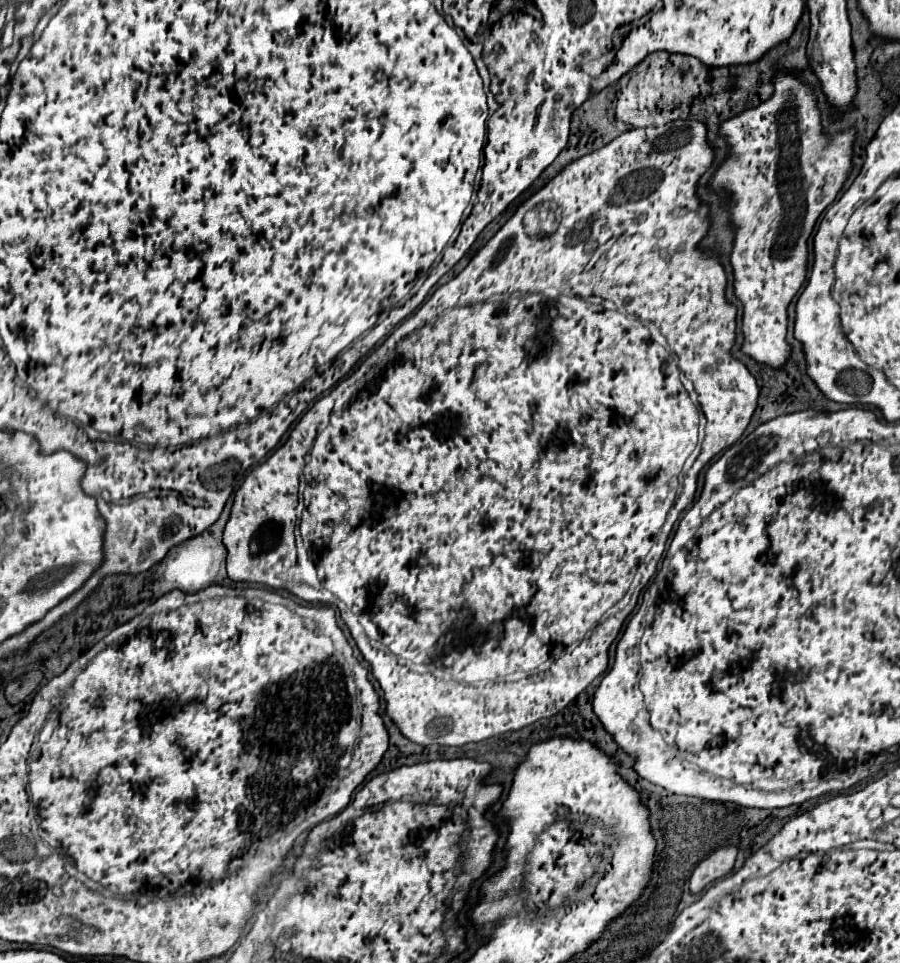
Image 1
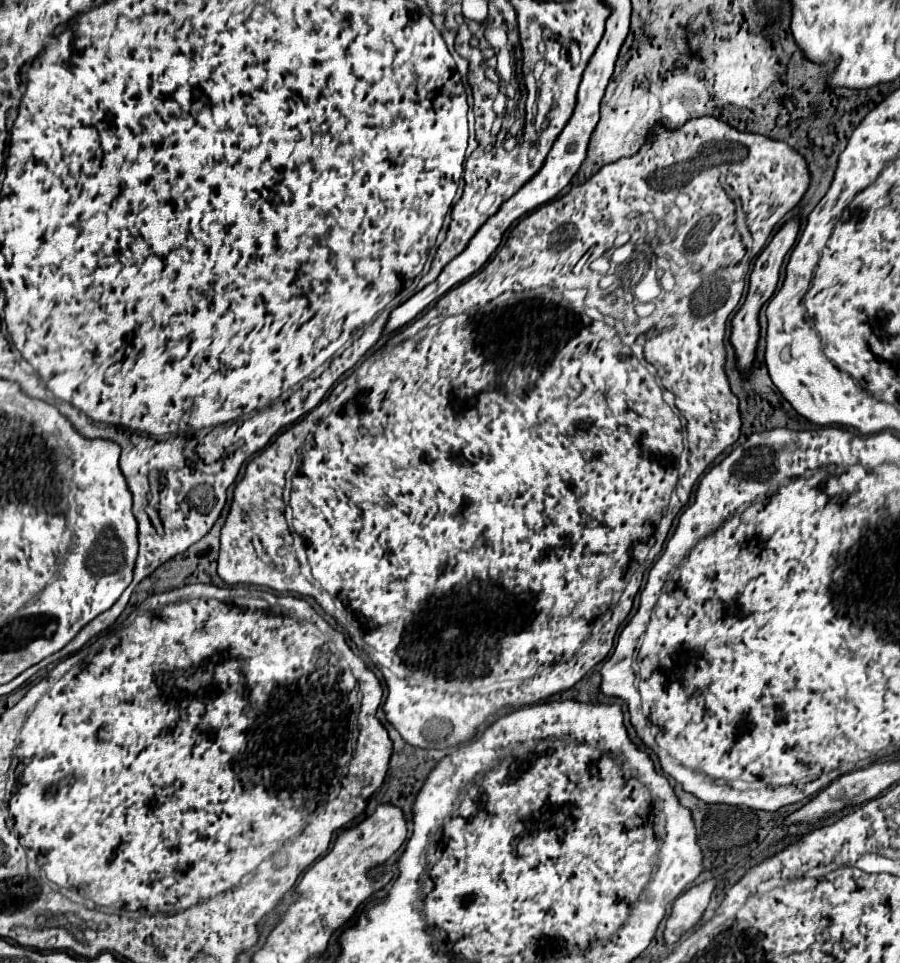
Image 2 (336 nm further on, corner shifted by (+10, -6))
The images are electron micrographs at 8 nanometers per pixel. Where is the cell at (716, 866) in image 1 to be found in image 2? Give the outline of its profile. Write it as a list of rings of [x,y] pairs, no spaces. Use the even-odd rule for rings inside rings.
[[[709,879],[699,885],[693,885],[689,891],[679,895],[679,899],[673,903],[671,915],[665,925],[665,943],[667,945],[673,945],[675,941],[679,941],[681,935],[685,935],[691,927],[695,927],[699,923],[703,911],[709,905],[715,883],[717,883],[715,879]]]

